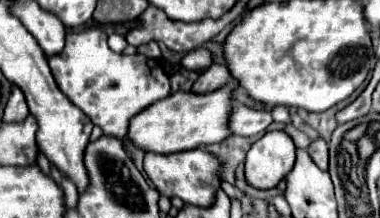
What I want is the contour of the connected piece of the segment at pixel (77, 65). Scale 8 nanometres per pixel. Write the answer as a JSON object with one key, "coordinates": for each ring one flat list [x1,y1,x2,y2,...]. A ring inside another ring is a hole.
{"coordinates":[[90,27,80,33,68,33,60,55,48,57,52,75,60,91,82,109,94,125,100,125,106,135,124,139,130,119,152,103,170,95,170,77,158,59,146,55,120,55,106,43,106,31]]}

